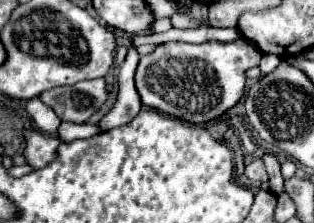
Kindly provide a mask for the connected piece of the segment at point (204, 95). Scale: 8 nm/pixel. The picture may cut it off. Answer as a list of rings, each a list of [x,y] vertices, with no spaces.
[[[239,38],[231,44],[207,42],[207,44],[185,44],[185,42],[165,42],[159,44],[155,52],[141,56],[135,84],[143,106],[165,112],[173,118],[207,124],[229,108],[233,108],[245,94],[245,70],[257,66],[261,52],[255,44]]]

